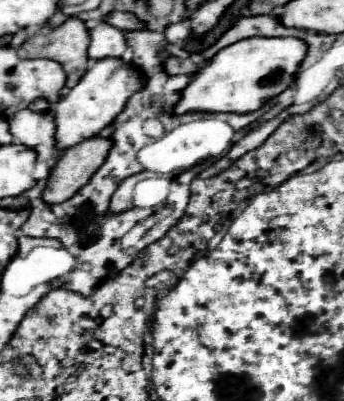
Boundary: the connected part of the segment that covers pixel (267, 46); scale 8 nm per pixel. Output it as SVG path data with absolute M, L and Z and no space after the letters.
M251 37L237 41L219 51L203 69L199 69L193 81L183 89L181 101L175 113L207 111L207 113L251 113L289 89L291 79L297 75L305 55L309 51L307 41L299 37Z

